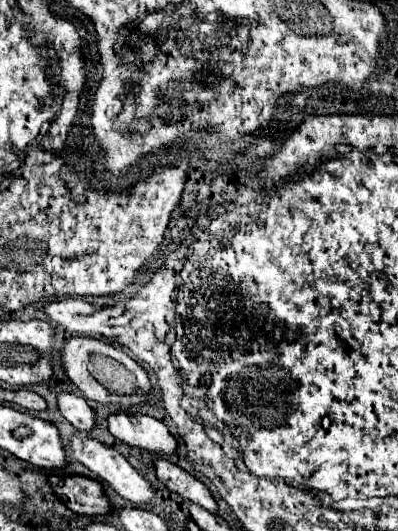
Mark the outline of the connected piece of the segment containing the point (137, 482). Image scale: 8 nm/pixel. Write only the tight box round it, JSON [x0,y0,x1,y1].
[71,433,155,505]

